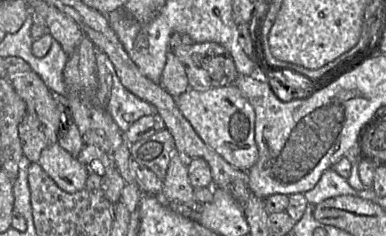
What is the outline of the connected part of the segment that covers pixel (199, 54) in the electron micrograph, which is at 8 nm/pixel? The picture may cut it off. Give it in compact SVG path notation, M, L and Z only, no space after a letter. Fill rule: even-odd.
M215 42L170 48L183 64L189 87L197 91L232 85L239 76L230 53Z

